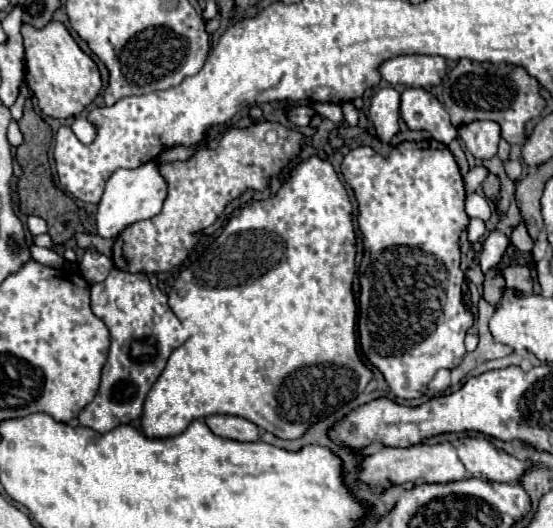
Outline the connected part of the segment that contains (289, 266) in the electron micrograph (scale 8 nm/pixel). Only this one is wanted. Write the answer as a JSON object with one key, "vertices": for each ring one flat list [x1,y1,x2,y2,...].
{"vertices":[[309,156,307,160,301,160,289,174,289,178,281,184,277,194,269,200,255,202,247,208,243,208,235,218,227,222,221,236,215,238,215,242,203,252,203,256,193,262,189,268,185,268,169,294,169,306,175,312,175,316,181,320,183,328,189,332,189,340,179,346,167,360,165,370,153,384,153,388,147,394,143,416,141,416,141,432,147,438,169,438,181,434,193,420,207,418,213,414,231,414,247,418,249,422,257,424,259,428,287,440,301,438,309,426,317,424,319,420,331,416,333,412,341,410,345,404,355,400,369,380,373,378,371,370,359,360,357,354,357,338,355,338,355,318,357,318,357,304,353,296,353,278,355,278,355,226,353,226,353,204,349,200,347,190,343,188,341,180,337,178,335,168,321,160,319,156]]}

